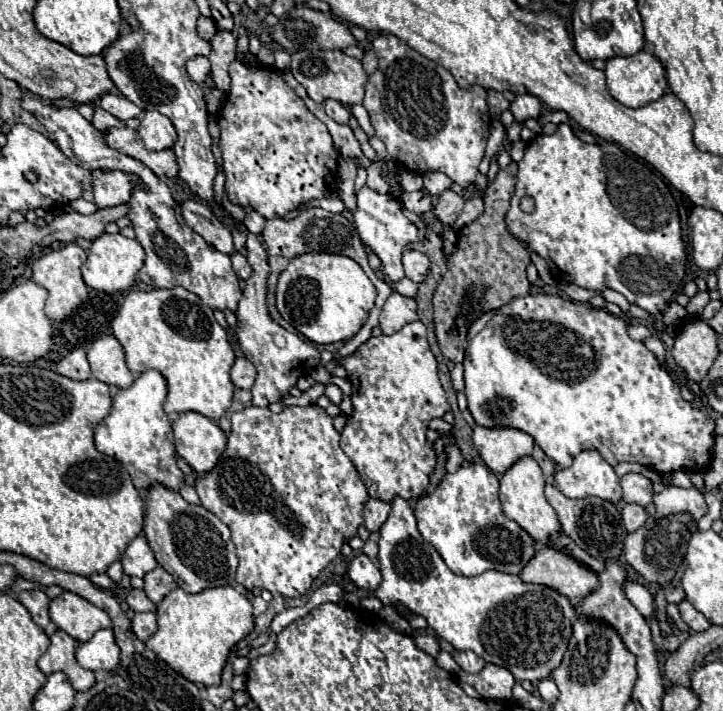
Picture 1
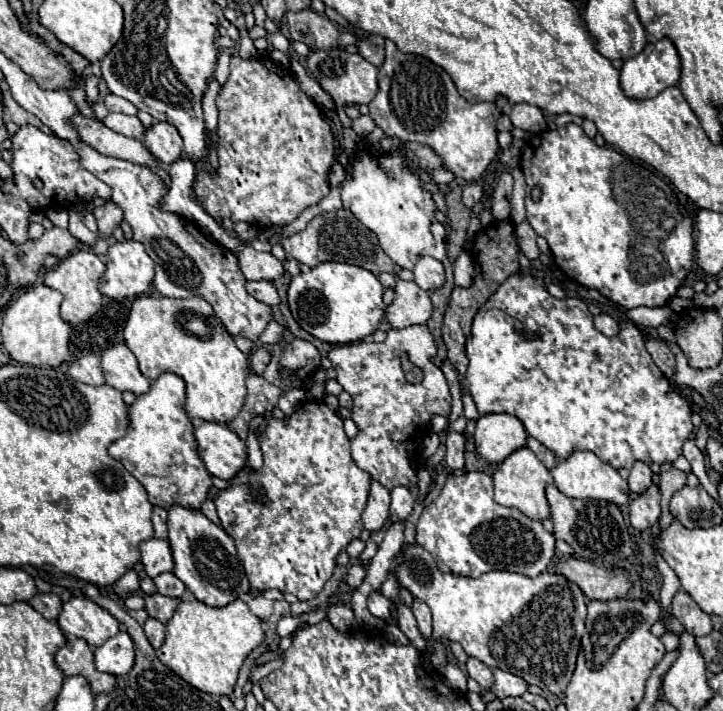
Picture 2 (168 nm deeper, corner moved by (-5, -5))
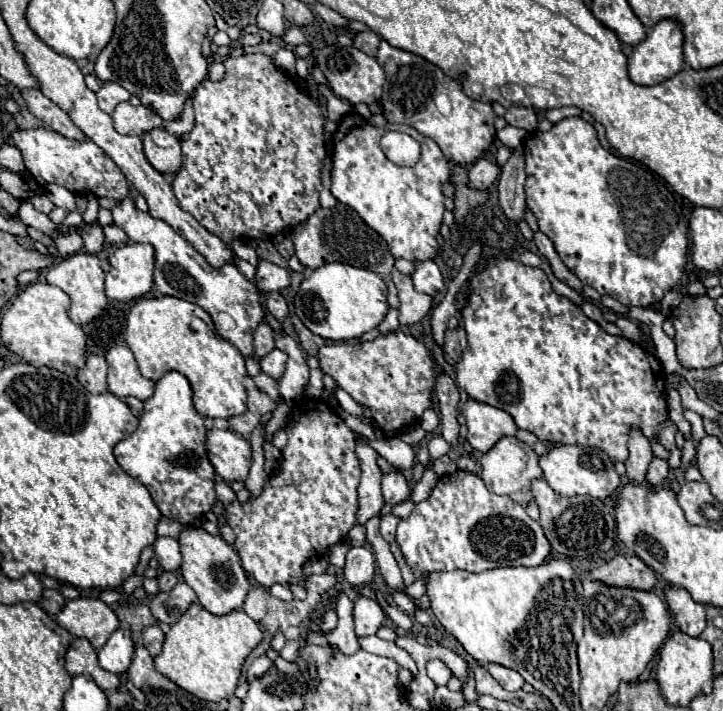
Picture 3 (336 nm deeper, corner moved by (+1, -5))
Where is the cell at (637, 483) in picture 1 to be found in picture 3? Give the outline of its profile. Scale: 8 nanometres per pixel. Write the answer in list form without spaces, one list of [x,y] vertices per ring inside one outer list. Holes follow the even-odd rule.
[[[640,429],[630,431],[630,441],[628,441],[628,459],[626,459],[626,473],[632,481],[642,483],[648,471],[648,465],[652,461],[652,449],[648,437]]]

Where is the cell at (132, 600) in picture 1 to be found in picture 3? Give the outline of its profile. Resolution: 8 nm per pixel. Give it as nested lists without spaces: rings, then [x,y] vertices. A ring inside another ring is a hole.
[[[180,581],[172,591],[156,593],[150,601],[150,611],[160,625],[168,627],[176,623],[192,603],[196,603],[194,589],[188,583]]]

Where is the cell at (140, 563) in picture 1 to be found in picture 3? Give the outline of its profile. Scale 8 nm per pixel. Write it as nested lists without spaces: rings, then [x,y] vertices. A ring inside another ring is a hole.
[[[158,537],[154,543],[156,559],[164,571],[176,571],[182,565],[182,553],[176,537]]]

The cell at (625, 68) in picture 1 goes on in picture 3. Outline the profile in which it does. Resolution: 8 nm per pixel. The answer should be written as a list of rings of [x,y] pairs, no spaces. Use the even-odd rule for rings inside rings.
[[[662,19],[650,31],[648,37],[634,47],[634,53],[628,61],[630,79],[638,85],[658,85],[670,77],[674,77],[684,67],[684,33],[682,23],[676,19]]]

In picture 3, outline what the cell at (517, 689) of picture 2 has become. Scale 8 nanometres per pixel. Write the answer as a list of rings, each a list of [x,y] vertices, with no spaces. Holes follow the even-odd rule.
[[[488,663],[486,669],[488,669],[488,673],[490,673],[504,689],[508,689],[508,691],[518,691],[518,689],[522,689],[522,685],[524,685],[522,675],[520,675],[518,671],[514,671],[514,669],[508,669],[508,667],[498,665],[498,663]]]

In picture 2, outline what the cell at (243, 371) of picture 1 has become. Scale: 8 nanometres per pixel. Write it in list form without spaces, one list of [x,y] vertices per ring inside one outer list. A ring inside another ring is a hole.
[[[256,349],[252,355],[250,355],[250,371],[256,373],[256,375],[262,375],[266,365],[270,363],[270,353],[266,349]]]

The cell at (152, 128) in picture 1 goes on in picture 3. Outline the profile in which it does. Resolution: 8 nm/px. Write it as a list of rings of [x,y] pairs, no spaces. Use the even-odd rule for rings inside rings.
[[[152,129],[142,135],[144,155],[148,163],[160,173],[178,173],[182,167],[180,141],[166,129]]]

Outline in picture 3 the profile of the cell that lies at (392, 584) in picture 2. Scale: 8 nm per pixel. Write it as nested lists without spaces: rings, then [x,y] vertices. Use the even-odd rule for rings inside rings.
[[[380,515],[372,517],[366,521],[366,537],[368,537],[368,543],[372,545],[374,549],[374,555],[376,555],[376,563],[378,563],[378,571],[386,583],[386,587],[390,591],[396,591],[396,589],[402,589],[404,583],[402,583],[402,575],[400,575],[400,569],[396,565],[396,559],[390,551],[390,545],[382,539],[378,527],[380,527]]]

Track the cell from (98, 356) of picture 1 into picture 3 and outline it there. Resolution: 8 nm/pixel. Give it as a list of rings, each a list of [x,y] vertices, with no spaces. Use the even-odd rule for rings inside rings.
[[[116,345],[106,353],[108,361],[108,387],[116,397],[138,397],[146,401],[154,395],[154,381],[142,377],[134,353],[126,345]]]

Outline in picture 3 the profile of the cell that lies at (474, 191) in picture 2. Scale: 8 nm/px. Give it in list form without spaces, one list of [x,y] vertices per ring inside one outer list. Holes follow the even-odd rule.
[[[478,159],[472,167],[470,167],[470,185],[474,189],[488,189],[498,177],[498,169],[496,163],[492,163],[490,159]]]

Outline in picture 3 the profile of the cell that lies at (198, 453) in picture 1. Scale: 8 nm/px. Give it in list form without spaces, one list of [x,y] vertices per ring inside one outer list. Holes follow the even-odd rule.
[[[230,429],[208,431],[208,453],[216,473],[226,481],[246,481],[252,465],[252,447]]]

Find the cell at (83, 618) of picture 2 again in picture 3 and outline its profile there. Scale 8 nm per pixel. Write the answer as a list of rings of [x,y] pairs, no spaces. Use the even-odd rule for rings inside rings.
[[[92,597],[66,601],[56,621],[74,637],[88,639],[96,649],[104,647],[108,637],[120,627],[116,613],[104,601]]]

